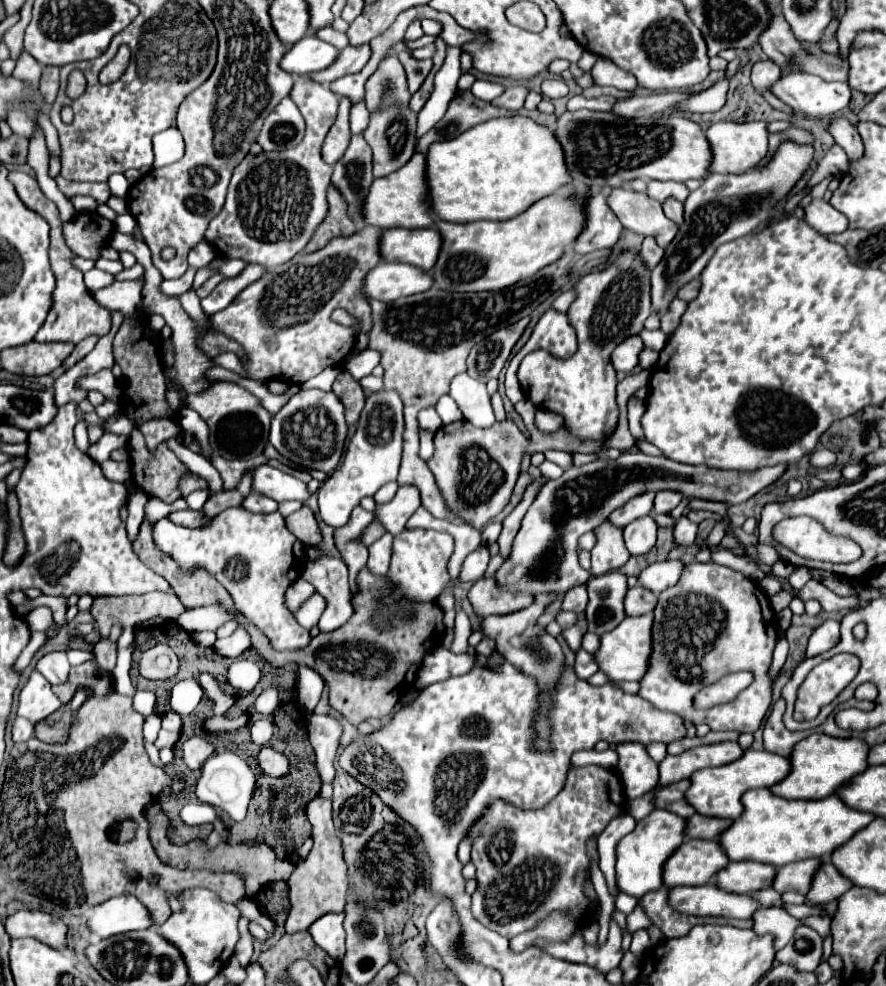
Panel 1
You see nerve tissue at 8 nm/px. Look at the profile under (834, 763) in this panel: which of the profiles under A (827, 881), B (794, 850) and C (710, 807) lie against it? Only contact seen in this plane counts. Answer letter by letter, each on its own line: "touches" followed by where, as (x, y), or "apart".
A: apart
B: touches (798, 799)
C: touches (785, 775)

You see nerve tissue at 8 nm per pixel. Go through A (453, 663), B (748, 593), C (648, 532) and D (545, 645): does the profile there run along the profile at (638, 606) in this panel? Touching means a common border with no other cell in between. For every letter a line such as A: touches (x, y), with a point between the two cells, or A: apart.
A: apart
B: touches (655, 603)
C: apart
D: apart

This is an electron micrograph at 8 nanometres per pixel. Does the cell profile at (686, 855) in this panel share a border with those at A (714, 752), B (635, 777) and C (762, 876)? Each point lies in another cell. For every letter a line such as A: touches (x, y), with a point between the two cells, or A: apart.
A: apart
B: apart
C: touches (719, 869)

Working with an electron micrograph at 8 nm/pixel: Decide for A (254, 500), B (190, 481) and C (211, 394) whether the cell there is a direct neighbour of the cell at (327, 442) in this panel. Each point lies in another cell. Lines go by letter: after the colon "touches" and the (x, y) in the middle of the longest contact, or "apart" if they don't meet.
A: apart
B: apart
C: touches (269, 428)

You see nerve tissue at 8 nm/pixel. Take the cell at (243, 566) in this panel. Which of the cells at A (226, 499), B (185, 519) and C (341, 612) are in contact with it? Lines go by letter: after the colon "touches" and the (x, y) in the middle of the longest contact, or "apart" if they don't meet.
A: touches (225, 509)
B: touches (187, 526)
C: touches (303, 567)

